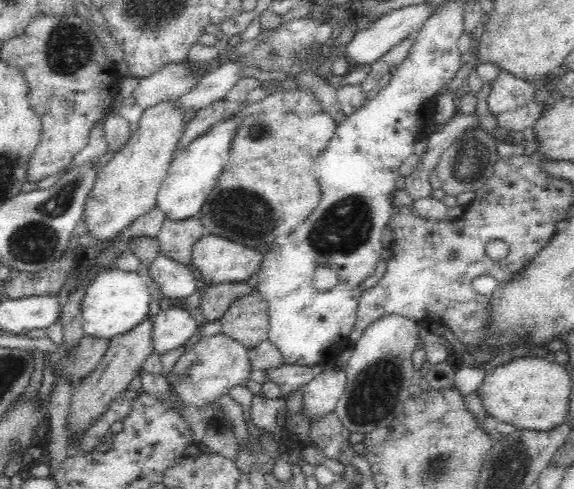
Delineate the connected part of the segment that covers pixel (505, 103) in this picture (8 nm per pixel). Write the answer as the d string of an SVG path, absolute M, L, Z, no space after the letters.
M502 69L492 82L491 88L486 101L488 111L495 116L502 111L510 111L520 105L526 105L534 98L534 86L529 81L520 79Z

